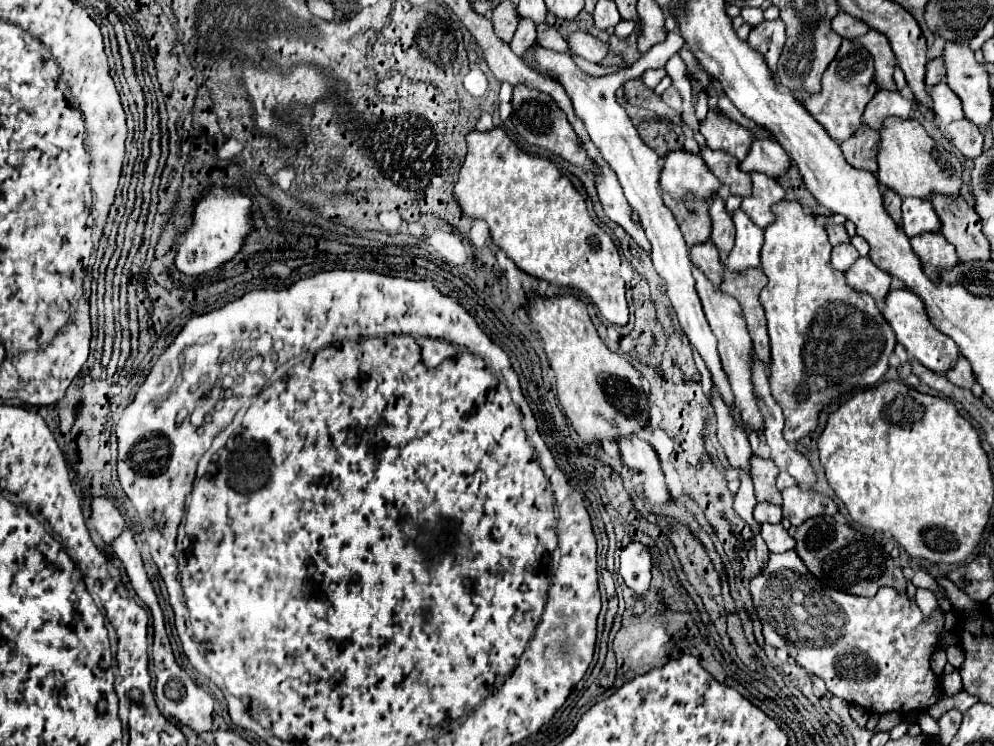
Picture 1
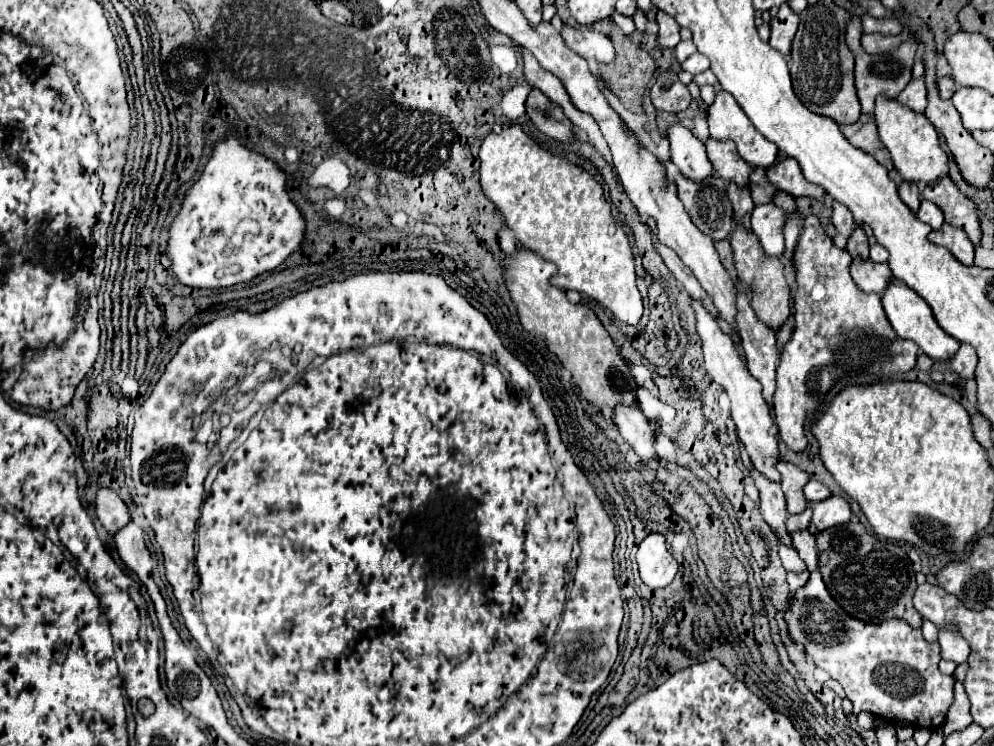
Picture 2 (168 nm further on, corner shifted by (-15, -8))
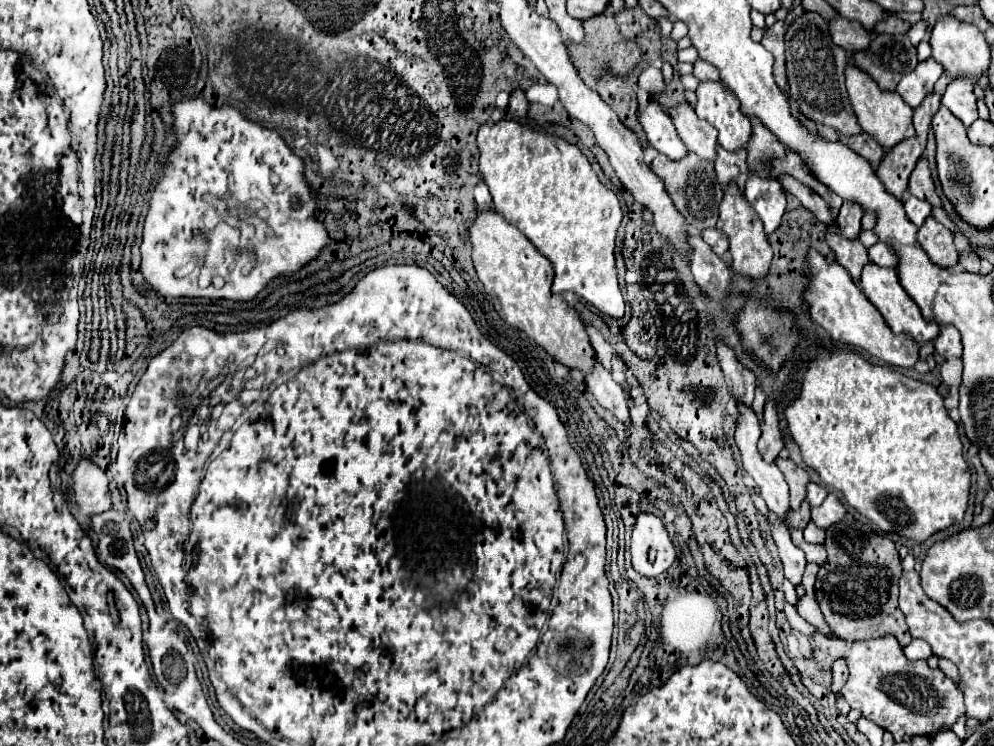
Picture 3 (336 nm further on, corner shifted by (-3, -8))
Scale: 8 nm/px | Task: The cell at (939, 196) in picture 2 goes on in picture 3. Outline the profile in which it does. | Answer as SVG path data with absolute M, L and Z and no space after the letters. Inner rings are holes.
M920 158L920 162L916 164L914 172L910 174L910 186L908 192L920 200L926 200L932 208L940 208L942 202L934 190L934 180L930 176L930 168L926 158Z

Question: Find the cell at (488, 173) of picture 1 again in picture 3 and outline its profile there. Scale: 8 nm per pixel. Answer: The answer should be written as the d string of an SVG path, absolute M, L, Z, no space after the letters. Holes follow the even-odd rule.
M500 120L494 124L482 124L478 132L480 148L480 174L484 184L490 188L496 212L512 226L516 226L532 244L544 254L554 268L552 292L574 292L602 314L612 318L624 316L624 298L618 286L614 248L616 232L620 226L620 204L612 190L600 184L588 158L572 144L562 138L542 134L526 124L514 120Z

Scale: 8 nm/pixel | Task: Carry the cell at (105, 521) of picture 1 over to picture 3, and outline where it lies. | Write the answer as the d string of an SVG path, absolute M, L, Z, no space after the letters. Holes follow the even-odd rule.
M86 458L74 470L74 498L90 518L112 508L106 474Z

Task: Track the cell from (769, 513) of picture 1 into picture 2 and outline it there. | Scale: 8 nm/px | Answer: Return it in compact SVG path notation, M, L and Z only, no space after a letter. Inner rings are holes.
M806 508L806 512L802 512L802 514L798 514L798 516L790 516L790 518L786 520L786 528L788 528L790 532L806 530L806 528L810 526L810 518L812 518L812 510Z

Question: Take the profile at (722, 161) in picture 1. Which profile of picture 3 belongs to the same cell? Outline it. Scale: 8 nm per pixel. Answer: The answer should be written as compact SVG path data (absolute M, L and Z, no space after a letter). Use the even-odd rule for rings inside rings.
M680 104L670 110L674 118L674 126L678 130L678 136L686 144L686 148L694 154L698 154L704 160L714 162L716 160L716 130L708 126L708 122L700 120L692 106ZM676 110L676 118L674 118Z

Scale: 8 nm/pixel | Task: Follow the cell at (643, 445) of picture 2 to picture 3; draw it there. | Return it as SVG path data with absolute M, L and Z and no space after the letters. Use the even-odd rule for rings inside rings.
M596 362L594 372L590 376L586 376L586 384L588 384L588 390L594 394L596 402L602 408L610 410L628 428L630 426L630 410L628 410L626 394L622 390L622 386L618 382L614 382L610 372L606 372L602 368L600 362Z

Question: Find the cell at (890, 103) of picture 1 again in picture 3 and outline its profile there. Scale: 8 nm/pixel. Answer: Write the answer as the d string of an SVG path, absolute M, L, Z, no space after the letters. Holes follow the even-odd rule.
M928 58L924 62L920 62L910 74L906 74L900 84L896 86L896 92L904 98L904 102L910 106L910 108L916 108L924 96L928 92L932 92L936 80L942 76L942 66L934 60L934 58Z

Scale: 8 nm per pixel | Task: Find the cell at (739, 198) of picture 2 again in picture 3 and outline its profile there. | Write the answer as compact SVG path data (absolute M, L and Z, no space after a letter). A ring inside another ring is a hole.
M718 146L718 158L716 158L716 176L722 186L728 186L730 182L736 182L740 192L744 192L744 184L750 176L746 168L746 150L728 152Z

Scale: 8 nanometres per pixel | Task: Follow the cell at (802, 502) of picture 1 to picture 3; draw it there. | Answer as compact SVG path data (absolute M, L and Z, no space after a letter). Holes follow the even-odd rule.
M828 494L828 498L820 506L812 508L812 522L818 528L828 528L828 526L840 522L844 518L844 514L846 514L846 510L844 510L842 502L834 494Z

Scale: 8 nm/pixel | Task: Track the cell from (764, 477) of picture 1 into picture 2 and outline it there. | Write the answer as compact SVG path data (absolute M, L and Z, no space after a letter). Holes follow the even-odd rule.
M780 460L776 464L776 468L782 474L782 490L784 490L784 496L788 502L788 512L802 514L806 510L806 504L808 504L804 498L804 492L802 492L806 482L810 480L808 472L804 472L800 466L784 462L784 460Z

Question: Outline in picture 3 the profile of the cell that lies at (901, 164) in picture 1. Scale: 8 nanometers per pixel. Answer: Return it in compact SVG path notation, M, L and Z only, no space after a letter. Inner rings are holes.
M848 64L848 70L846 70L846 88L848 88L848 94L850 94L850 102L852 102L854 114L858 118L858 124L886 152L892 150L902 140L908 140L908 138L916 136L916 130L912 126L912 108L900 98L900 94L880 90L874 82L870 82L870 78L862 70L856 70L850 64Z

